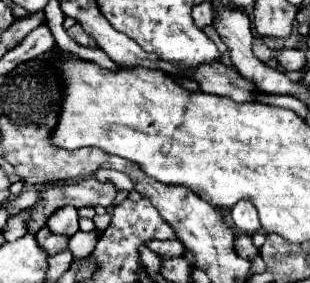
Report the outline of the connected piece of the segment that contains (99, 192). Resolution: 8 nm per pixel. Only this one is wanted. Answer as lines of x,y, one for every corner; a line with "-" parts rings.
88,177
74,183
58,183
44,191
44,197
32,207
32,219
28,221
28,231
36,233
44,227
46,219
60,207
72,205
80,207
108,207
116,199
118,189
110,181
98,181
96,177

